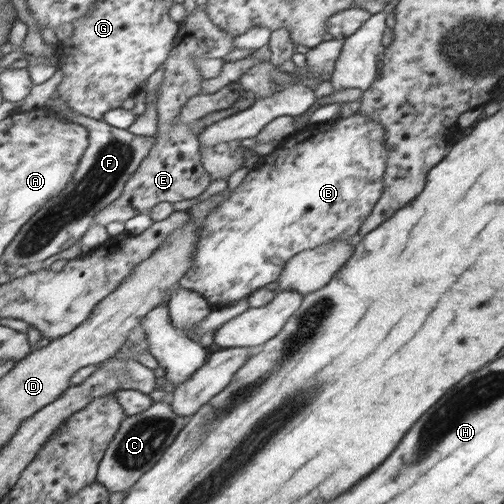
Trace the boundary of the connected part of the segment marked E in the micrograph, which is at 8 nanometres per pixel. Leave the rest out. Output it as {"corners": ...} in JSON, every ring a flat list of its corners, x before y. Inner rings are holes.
{"corners":[[193,10,189,17,181,21,181,32,177,32,177,45,172,45,172,51,165,64,162,81,157,87,155,108,156,142,148,151,148,156,124,183,120,195,99,211,92,220,93,225,107,226,110,222,125,222,139,214,147,214,148,210,160,203,173,203,189,200,199,196,210,182,209,173,205,172,200,156,200,146,195,135,188,130,187,124,181,124,179,112,185,106,190,96,203,92,200,84,203,78,193,66,193,58,220,58,235,49,233,37,217,28,209,20,208,14,201,10]]}

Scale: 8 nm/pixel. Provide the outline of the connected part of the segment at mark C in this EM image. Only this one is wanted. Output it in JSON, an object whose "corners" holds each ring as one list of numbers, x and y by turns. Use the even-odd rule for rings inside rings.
{"corners":[[168,399,152,402,143,412,125,416,97,466,97,484,101,484,109,493,127,492,157,463,183,424,183,417,173,412]]}

